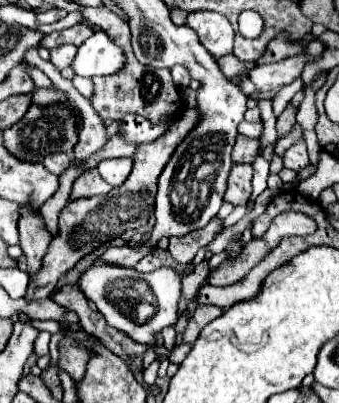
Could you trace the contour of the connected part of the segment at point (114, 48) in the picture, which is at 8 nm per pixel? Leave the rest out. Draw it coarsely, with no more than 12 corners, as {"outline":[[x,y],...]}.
{"outline":[[93,33],[71,69],[81,77],[113,75],[123,67],[121,47]]}

